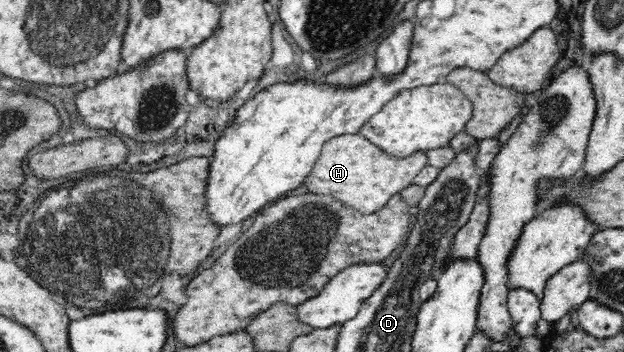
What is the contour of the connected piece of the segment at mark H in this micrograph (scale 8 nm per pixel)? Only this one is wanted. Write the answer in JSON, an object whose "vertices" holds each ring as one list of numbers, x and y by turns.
{"vertices":[[359,133,341,135,321,146,318,160,303,184,312,194,330,196,360,212,370,213,385,206,394,194,412,184,416,172,426,164,425,151,397,157,384,152]]}

